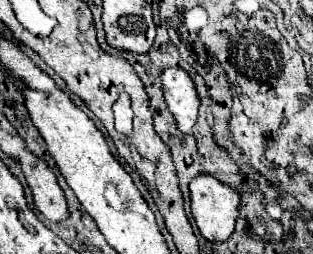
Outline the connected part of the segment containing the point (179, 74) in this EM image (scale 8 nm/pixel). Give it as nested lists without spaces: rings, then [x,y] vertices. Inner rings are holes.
[[[167,68],[161,72],[161,88],[177,128],[183,134],[191,134],[191,128],[197,120],[197,110],[201,106],[193,80],[183,68]]]

